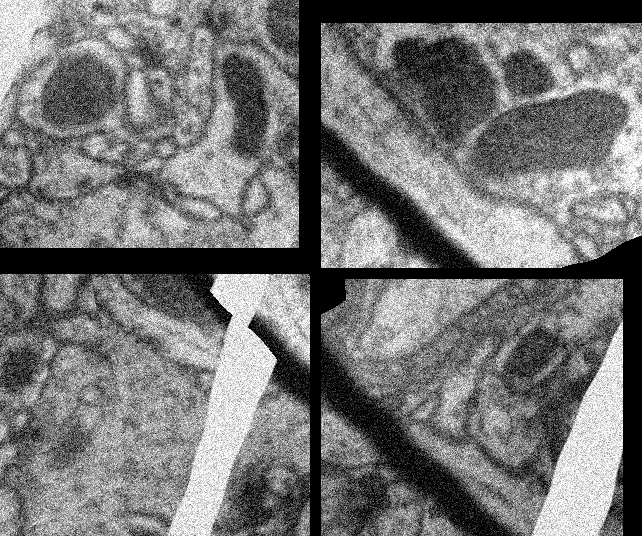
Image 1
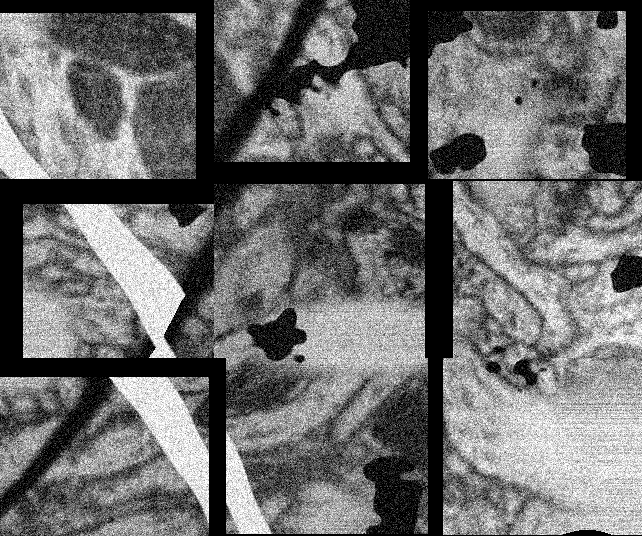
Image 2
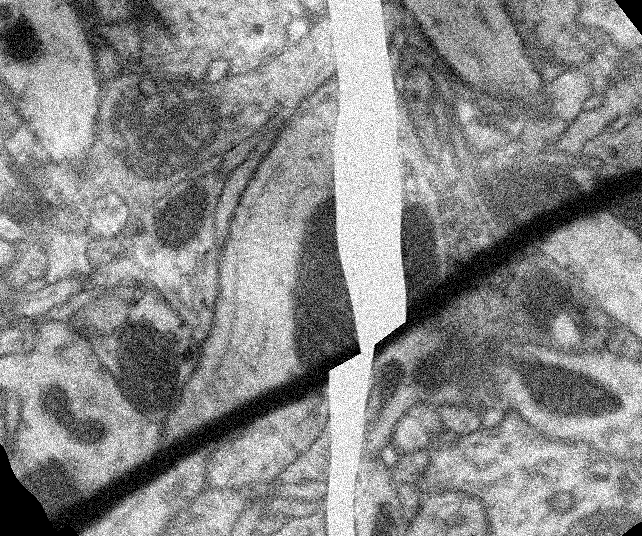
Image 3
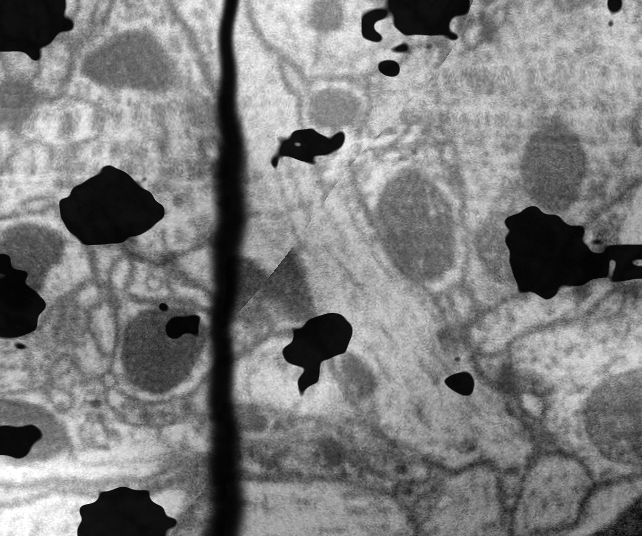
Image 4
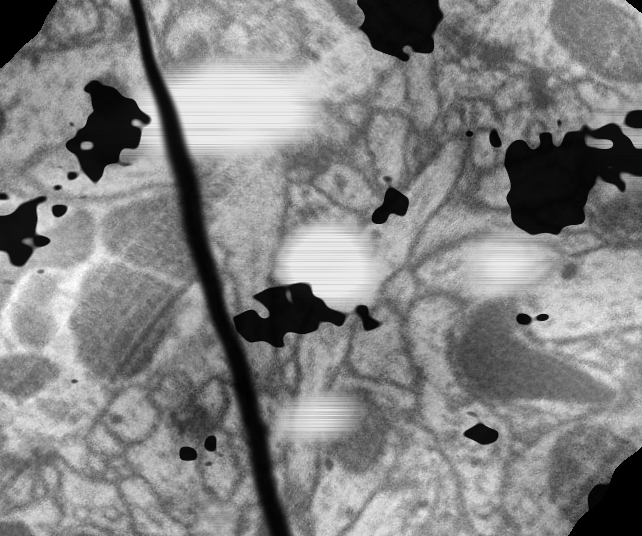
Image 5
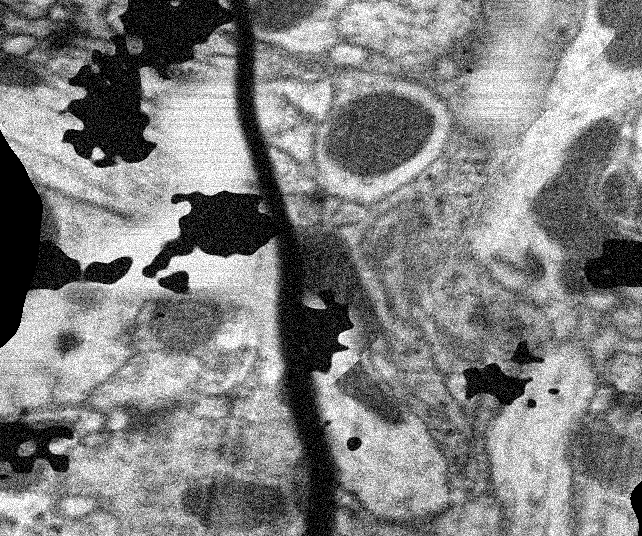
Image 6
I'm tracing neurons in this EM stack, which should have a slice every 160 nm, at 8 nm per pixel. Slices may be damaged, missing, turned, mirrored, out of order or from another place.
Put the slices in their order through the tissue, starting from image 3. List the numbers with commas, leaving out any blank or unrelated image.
3, 6, 4, 1, 2, 5

